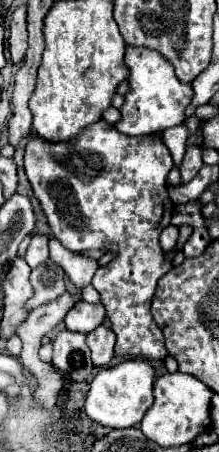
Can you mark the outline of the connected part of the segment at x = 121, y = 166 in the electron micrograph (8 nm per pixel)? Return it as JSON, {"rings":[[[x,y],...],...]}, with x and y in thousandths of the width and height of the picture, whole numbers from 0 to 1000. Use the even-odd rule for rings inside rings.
{"rings":[[[475,263],[438,268],[438,277],[402,277],[402,285],[384,285],[347,312],[210,316],[174,303],[137,303],[119,321],[110,374],[219,485],[237,520],[256,520],[256,529],[320,555],[466,551],[530,564],[484,591],[438,600],[420,631],[457,648],[457,666],[484,679],[511,732],[530,737],[521,777],[557,794],[758,794],[767,785],[749,772],[749,741],[694,706],[685,666],[703,657],[721,617],[785,595],[785,582],[758,573],[721,538],[740,507],[776,498],[795,471],[795,449],[767,431],[758,405],[785,369],[785,347],[740,312],[740,294],[603,303],[548,294],[530,277]]]}

